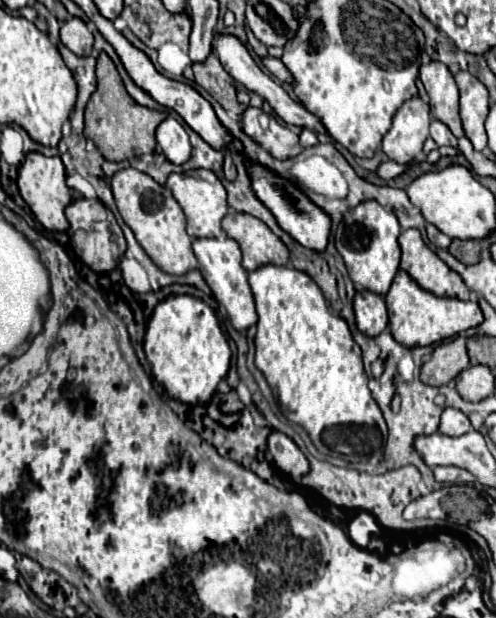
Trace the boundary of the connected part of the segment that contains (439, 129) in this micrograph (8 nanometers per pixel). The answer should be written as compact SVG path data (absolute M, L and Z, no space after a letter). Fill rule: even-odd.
M432 119L430 135L436 141L436 145L452 145L452 147L458 145L458 139L452 135L452 131L442 121L438 121L438 119Z

